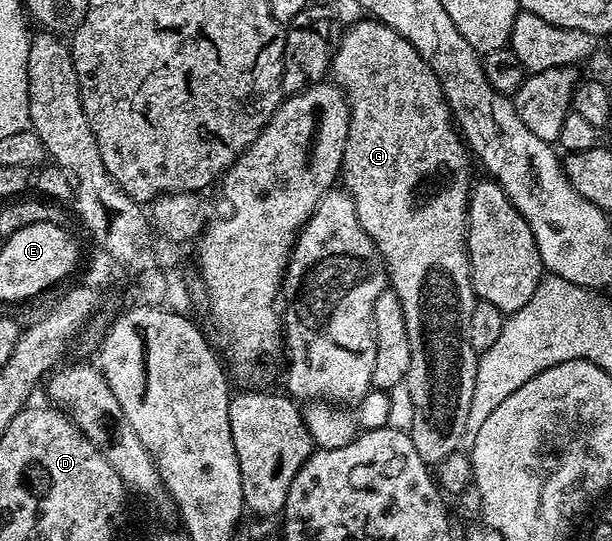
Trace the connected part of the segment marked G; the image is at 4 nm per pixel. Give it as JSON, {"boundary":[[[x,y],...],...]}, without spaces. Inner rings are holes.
{"boundary":[[[369,16],[362,17],[362,19],[362,22],[355,23],[346,34],[344,31],[340,35],[337,49],[333,51],[331,78],[336,85],[341,87],[345,101],[349,103],[349,138],[345,141],[345,159],[341,161],[340,177],[343,179],[344,189],[348,190],[349,195],[353,197],[353,203],[359,216],[359,224],[367,232],[367,236],[377,246],[377,250],[385,260],[388,285],[398,294],[402,304],[403,316],[406,320],[406,332],[412,350],[412,370],[403,381],[409,393],[409,405],[411,407],[411,421],[407,433],[410,440],[415,444],[415,452],[419,452],[419,456],[426,464],[433,464],[433,462],[440,464],[448,454],[454,453],[455,450],[455,446],[445,442],[445,437],[448,436],[449,429],[453,426],[453,417],[457,414],[457,342],[459,346],[459,327],[463,322],[463,311],[471,298],[469,256],[465,253],[467,201],[471,189],[470,179],[465,179],[466,151],[459,141],[458,131],[452,125],[449,127],[437,122],[437,114],[446,113],[447,110],[445,93],[441,90],[435,72],[425,62],[423,56],[419,56],[417,49],[408,40],[401,38],[399,32],[395,32],[391,27],[385,26],[382,22],[378,22]]]}

